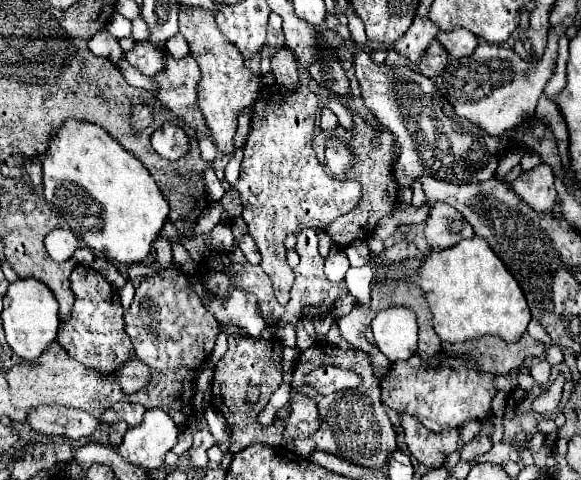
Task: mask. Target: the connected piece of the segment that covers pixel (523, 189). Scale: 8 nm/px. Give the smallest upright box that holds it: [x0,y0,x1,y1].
[512,164,556,212]

